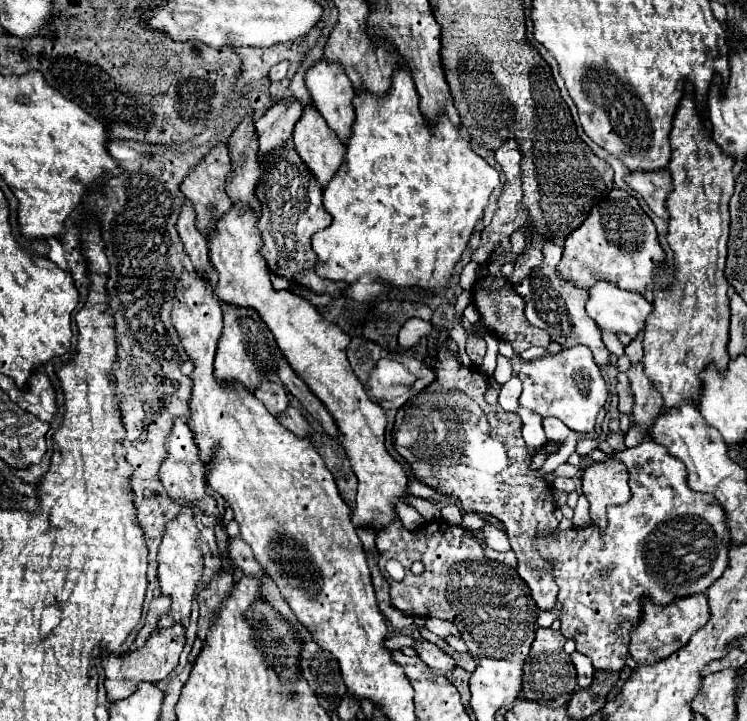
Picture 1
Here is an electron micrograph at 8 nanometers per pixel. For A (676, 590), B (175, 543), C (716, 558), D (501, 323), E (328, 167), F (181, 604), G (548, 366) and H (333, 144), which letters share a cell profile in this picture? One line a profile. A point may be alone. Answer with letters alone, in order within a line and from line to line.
A C
B F
D
E H
G

